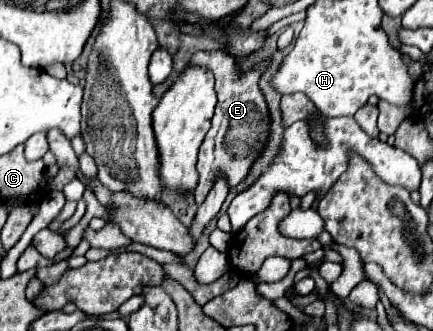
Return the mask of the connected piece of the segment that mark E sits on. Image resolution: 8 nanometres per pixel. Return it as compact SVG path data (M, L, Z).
M199 51L191 57L189 65L211 69L211 73L215 75L215 91L217 91L213 125L199 149L199 161L197 161L199 183L197 189L193 191L195 203L203 203L219 171L223 171L227 175L229 185L235 187L239 181L245 179L251 163L259 157L259 153L265 147L267 131L269 131L269 113L267 113L265 97L257 85L265 65L257 65L249 73L239 73L235 71L235 61L227 57L227 53L223 51Z

